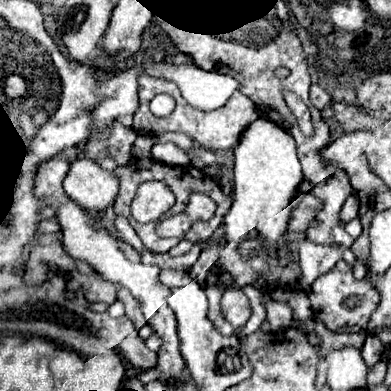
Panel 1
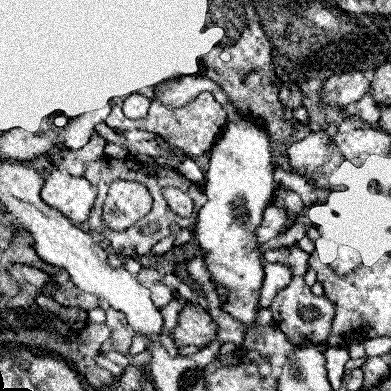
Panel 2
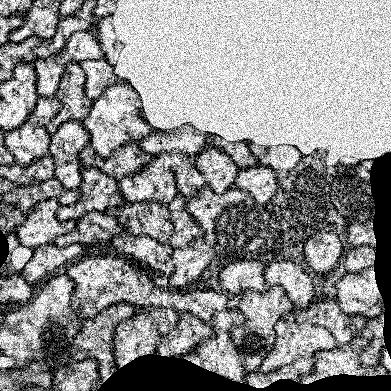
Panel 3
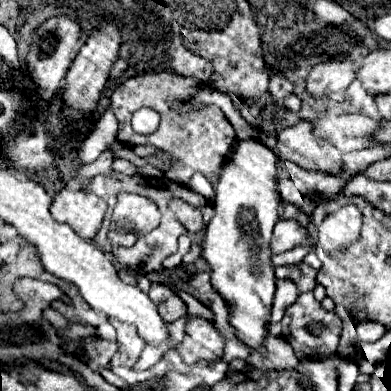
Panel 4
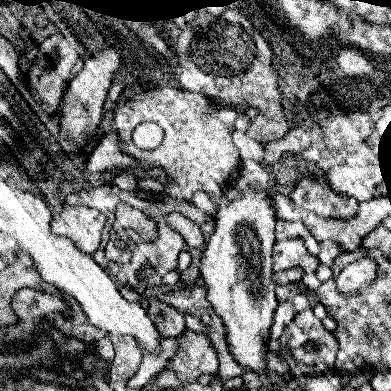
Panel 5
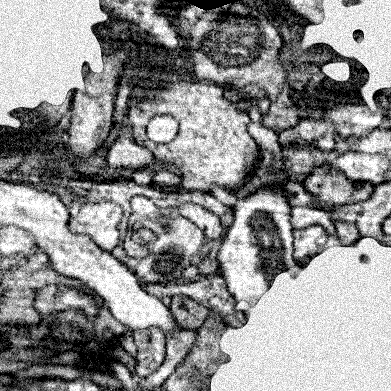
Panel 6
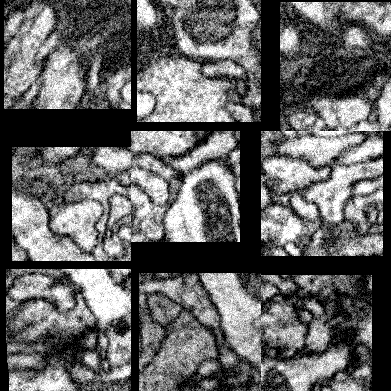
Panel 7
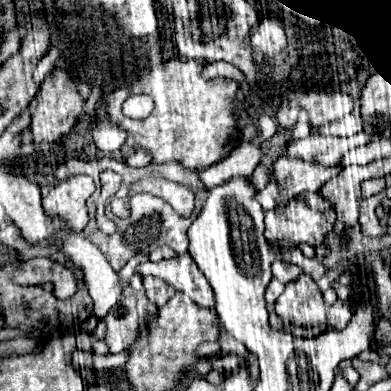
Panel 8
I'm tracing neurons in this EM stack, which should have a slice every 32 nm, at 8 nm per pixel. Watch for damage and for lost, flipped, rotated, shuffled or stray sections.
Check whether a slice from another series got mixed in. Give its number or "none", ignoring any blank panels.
3

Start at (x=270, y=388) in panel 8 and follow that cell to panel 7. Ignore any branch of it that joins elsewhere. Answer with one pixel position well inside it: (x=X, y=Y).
(x=203, y=227)

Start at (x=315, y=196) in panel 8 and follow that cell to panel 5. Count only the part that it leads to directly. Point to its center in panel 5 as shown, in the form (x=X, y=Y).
(x=329, y=250)

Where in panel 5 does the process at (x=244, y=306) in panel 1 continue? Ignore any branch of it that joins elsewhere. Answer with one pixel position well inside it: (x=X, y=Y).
(x=195, y=356)

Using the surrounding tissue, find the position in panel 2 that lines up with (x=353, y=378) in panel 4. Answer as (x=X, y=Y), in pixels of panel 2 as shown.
(x=344, y=363)

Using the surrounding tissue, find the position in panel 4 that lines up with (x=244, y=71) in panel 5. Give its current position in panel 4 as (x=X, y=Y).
(x=222, y=24)

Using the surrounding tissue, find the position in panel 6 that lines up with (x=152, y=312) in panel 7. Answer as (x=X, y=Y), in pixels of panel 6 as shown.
(x=177, y=316)

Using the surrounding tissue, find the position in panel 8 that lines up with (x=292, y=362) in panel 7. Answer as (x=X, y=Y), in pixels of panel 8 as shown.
(x=315, y=341)

